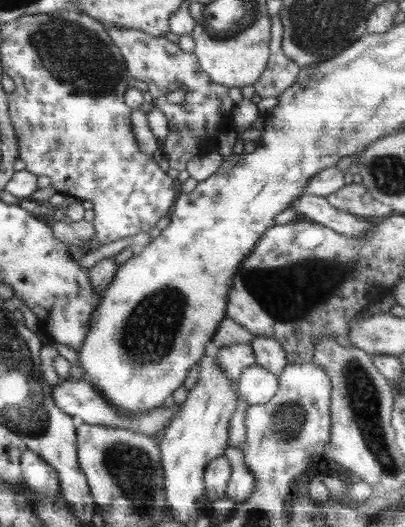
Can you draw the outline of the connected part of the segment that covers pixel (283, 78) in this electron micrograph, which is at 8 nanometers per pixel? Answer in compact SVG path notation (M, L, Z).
M279 17L271 20L273 25L270 30L269 63L261 76L252 84L255 93L257 92L261 98L278 97L295 82L299 71L303 69L284 56L281 49L284 28Z

